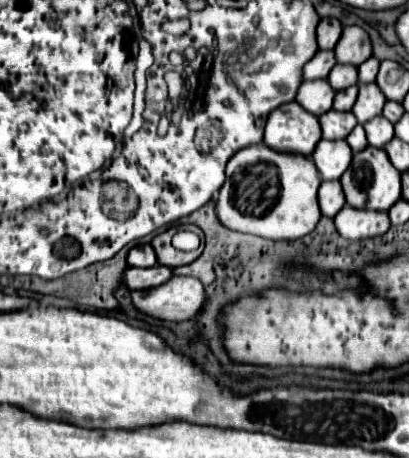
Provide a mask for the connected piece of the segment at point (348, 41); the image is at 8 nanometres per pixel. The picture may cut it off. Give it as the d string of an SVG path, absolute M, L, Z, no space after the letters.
M348 25L348 27L344 27L342 37L340 37L338 45L334 47L334 51L336 51L338 63L360 65L362 61L366 61L372 55L372 43L370 43L368 33L362 27Z

